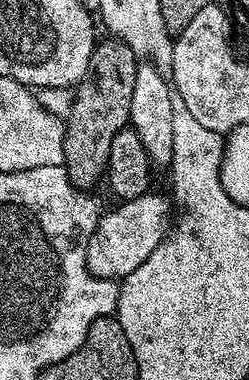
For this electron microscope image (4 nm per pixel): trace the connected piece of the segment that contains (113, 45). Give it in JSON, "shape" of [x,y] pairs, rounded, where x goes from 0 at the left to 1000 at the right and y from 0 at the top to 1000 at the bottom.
{"shape":[[[430,95],[426,108],[398,105],[369,134],[369,155],[353,155],[353,187],[321,221],[293,237],[297,268],[281,276],[281,308],[261,311],[265,353],[257,355],[257,442],[285,482],[333,503],[373,500],[373,487],[414,474],[434,397],[450,397],[450,366],[522,324],[530,292],[530,229],[546,229],[546,187],[562,153],[538,142],[514,113],[466,97]]]}

